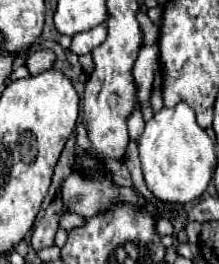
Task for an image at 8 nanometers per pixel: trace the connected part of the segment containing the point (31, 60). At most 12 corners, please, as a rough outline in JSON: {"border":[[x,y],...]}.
{"border":[[49,48],[33,52],[27,58],[29,72],[41,72],[53,68],[57,60]]}

